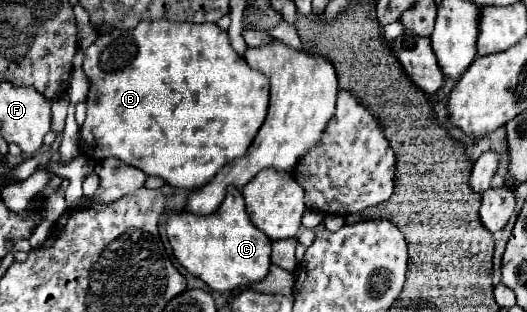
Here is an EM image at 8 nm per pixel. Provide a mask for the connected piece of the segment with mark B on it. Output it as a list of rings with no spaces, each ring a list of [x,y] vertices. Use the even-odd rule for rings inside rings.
[[[145,20],[133,30],[113,30],[109,34],[99,36],[89,48],[83,50],[83,70],[89,80],[89,96],[87,96],[87,118],[83,126],[79,128],[79,142],[81,150],[93,158],[93,160],[105,160],[105,158],[117,158],[129,166],[135,166],[143,170],[147,176],[159,176],[171,186],[179,188],[201,188],[207,182],[215,178],[215,174],[229,164],[231,160],[243,156],[255,138],[257,130],[261,128],[265,114],[267,114],[267,104],[269,104],[269,80],[257,70],[251,70],[243,58],[231,48],[229,36],[225,30],[221,30],[217,24],[181,24],[181,22],[169,22],[169,20]],[[85,136],[91,136],[93,142],[87,146]]]

